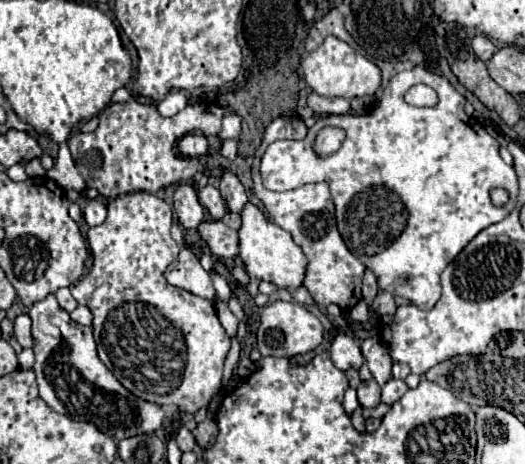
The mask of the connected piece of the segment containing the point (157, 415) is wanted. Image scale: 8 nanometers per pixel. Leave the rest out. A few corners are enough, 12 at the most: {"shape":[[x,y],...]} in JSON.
{"shape":[[54,295],[30,309],[40,397],[122,441],[160,405],[98,359],[92,329]]}

